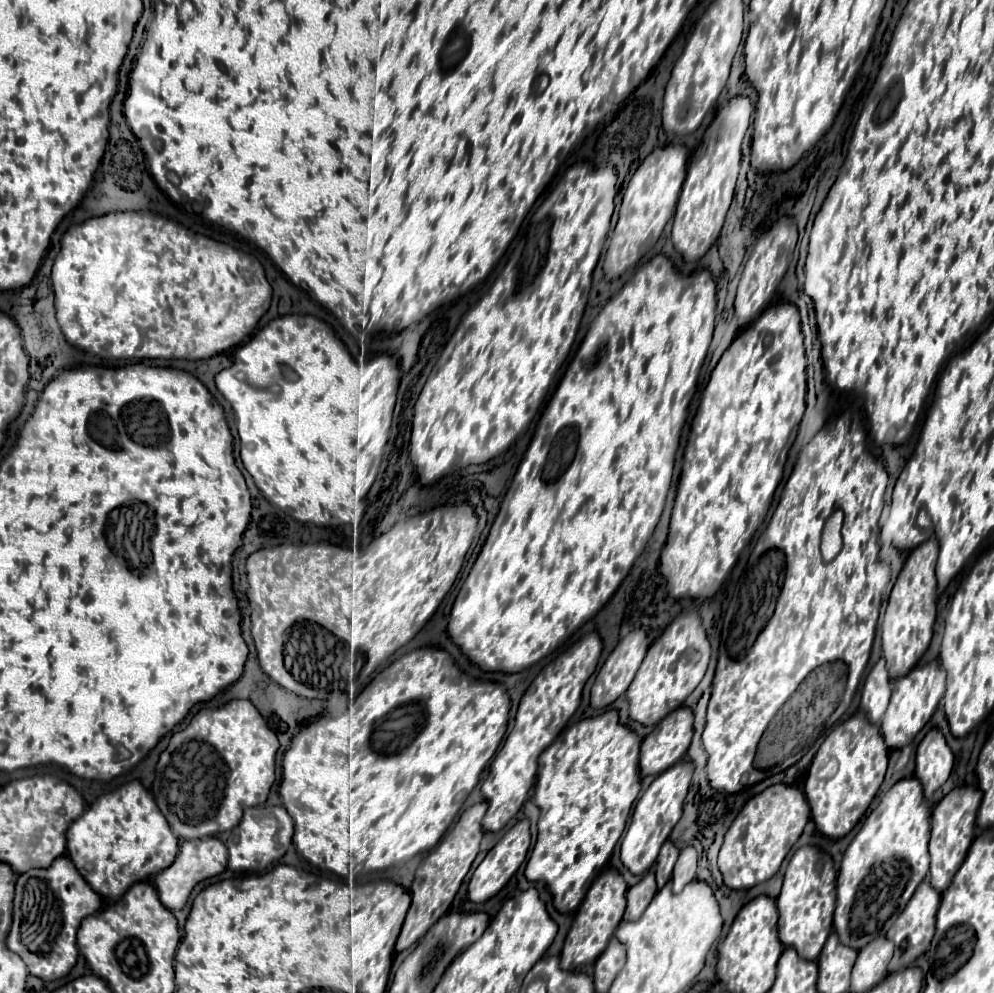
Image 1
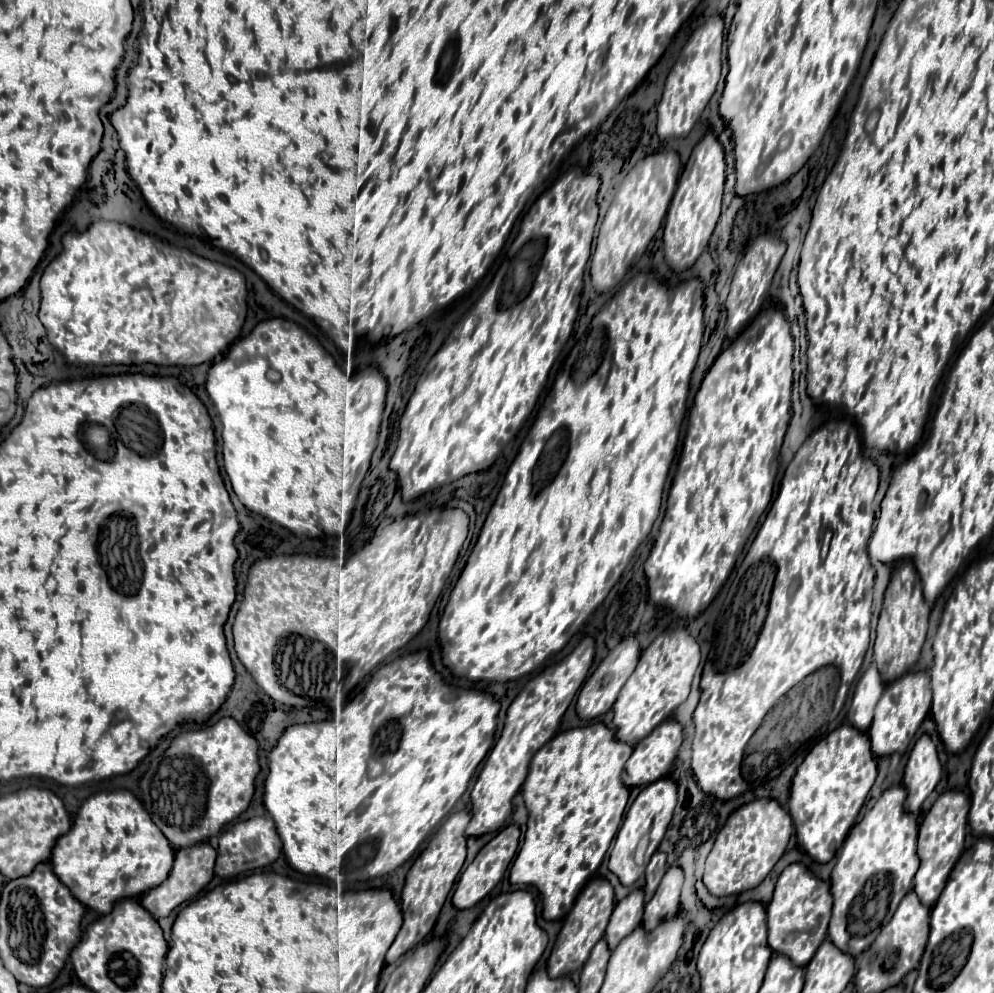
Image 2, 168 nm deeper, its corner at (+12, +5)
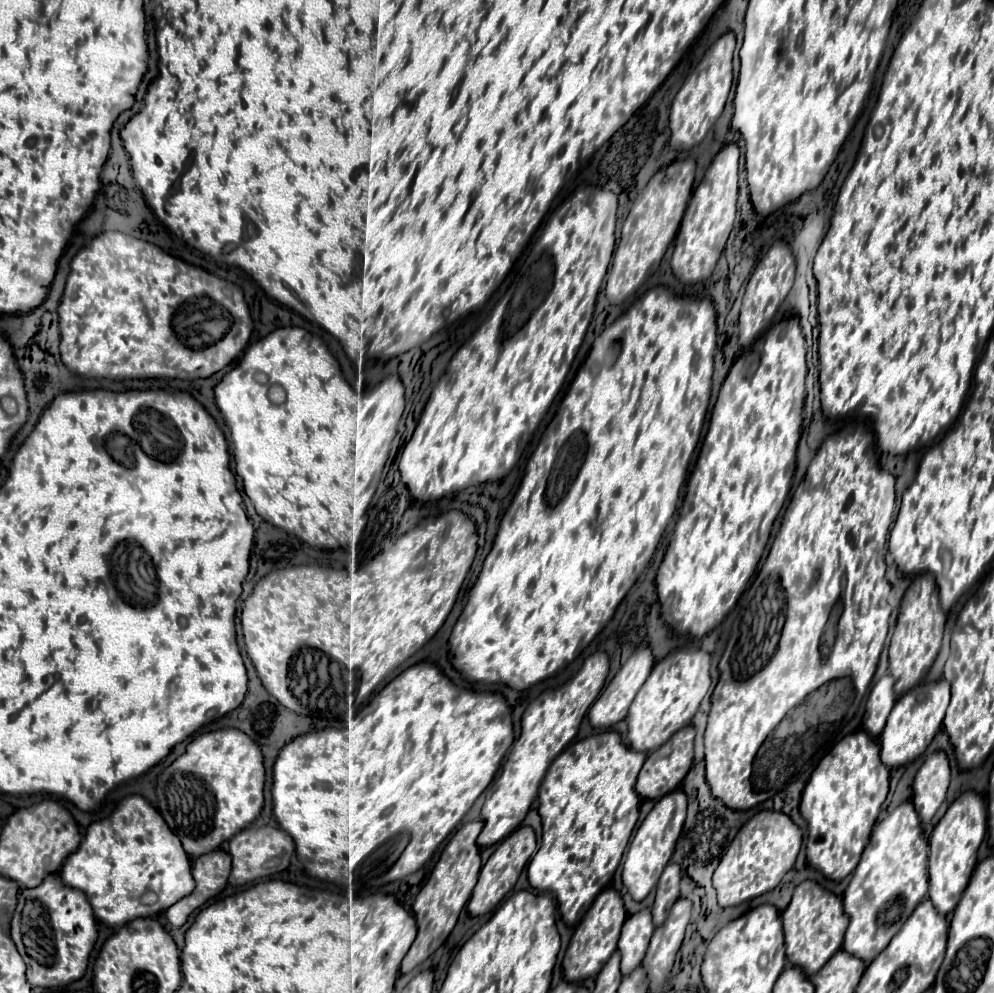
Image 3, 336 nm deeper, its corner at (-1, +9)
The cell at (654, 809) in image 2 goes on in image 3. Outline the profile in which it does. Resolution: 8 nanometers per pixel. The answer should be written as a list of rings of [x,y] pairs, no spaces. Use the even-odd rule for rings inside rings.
[[[678,788],[678,790],[672,790],[666,796],[662,796],[654,804],[654,808],[646,816],[646,820],[640,824],[640,828],[636,830],[636,836],[624,854],[624,870],[622,870],[622,882],[636,902],[644,900],[648,896],[648,892],[656,886],[664,866],[668,864],[668,860],[674,852],[676,840],[682,832],[684,818],[686,818],[686,796]]]

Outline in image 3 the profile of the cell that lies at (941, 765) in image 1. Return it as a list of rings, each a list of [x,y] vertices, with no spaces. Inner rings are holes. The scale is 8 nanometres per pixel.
[[[942,750],[932,752],[916,772],[914,786],[912,786],[914,790],[912,804],[924,824],[932,820],[940,804],[944,802],[948,784],[950,784],[948,758]]]

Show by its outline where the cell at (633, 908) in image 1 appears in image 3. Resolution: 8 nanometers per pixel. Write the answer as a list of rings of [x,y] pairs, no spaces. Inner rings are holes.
[[[644,908],[626,918],[618,940],[618,950],[622,954],[622,974],[628,974],[636,966],[640,966],[652,932],[654,932],[654,924],[652,924],[650,908]]]

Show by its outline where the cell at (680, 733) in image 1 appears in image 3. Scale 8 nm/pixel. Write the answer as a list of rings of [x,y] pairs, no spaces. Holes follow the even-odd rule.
[[[694,726],[682,728],[646,758],[636,782],[636,792],[642,798],[662,798],[682,784],[694,758],[694,734]]]

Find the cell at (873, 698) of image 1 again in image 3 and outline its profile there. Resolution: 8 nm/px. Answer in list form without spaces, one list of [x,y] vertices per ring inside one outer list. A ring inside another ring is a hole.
[[[884,674],[870,690],[866,700],[866,714],[864,714],[864,728],[870,736],[878,738],[886,726],[888,714],[896,702],[894,694],[894,678],[890,674]]]

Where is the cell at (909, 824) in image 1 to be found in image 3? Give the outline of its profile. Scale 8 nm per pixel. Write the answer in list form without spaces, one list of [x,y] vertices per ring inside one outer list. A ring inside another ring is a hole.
[[[904,800],[884,820],[878,820],[874,824],[870,842],[864,848],[856,870],[852,872],[850,884],[842,898],[844,912],[850,918],[842,948],[846,952],[862,958],[866,964],[870,964],[888,946],[892,936],[902,928],[906,918],[912,914],[916,904],[926,898],[926,894],[928,894],[928,840],[924,836],[920,818],[916,816],[916,810],[912,808],[912,802]]]

